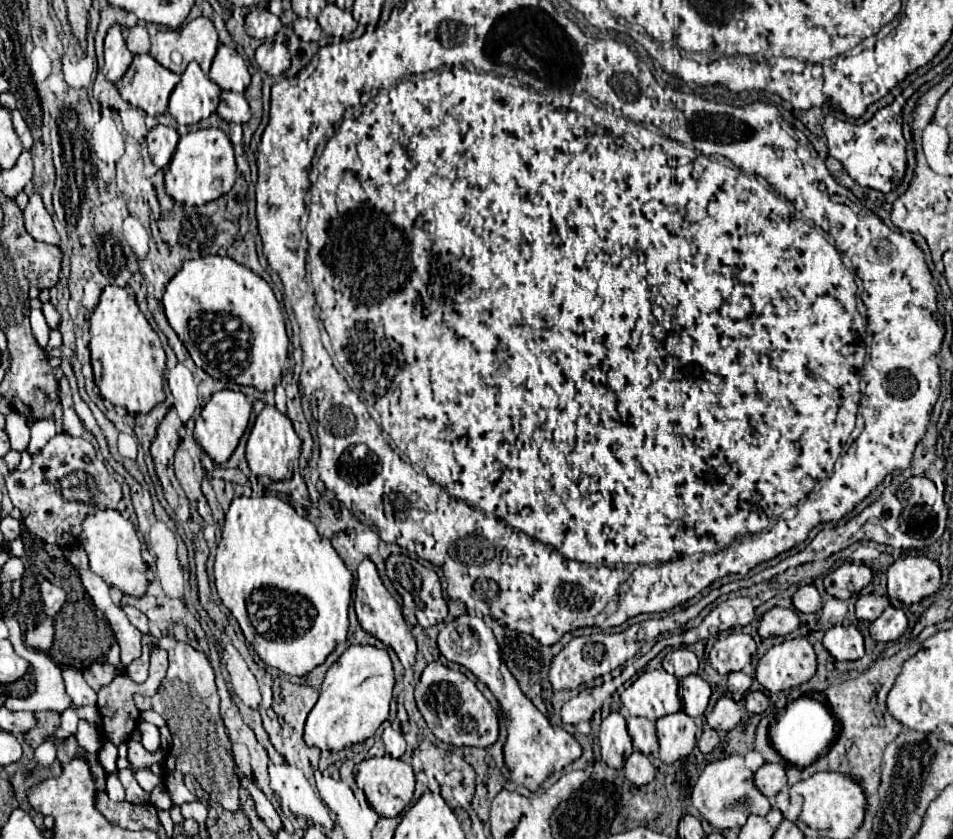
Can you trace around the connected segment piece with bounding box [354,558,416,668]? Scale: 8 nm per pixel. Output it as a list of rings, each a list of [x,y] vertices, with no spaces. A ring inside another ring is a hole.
[[[368,558],[362,560],[356,572],[358,572],[358,584],[356,584],[354,606],[356,606],[356,616],[358,616],[360,626],[364,628],[364,632],[372,634],[374,638],[378,638],[386,646],[390,646],[396,652],[396,656],[400,658],[402,666],[410,668],[414,664],[414,660],[416,660],[416,640],[412,638],[412,634],[410,634],[410,630],[408,630],[408,626],[406,626],[406,622],[402,618],[398,602],[384,588],[384,584],[382,584],[382,580],[378,576],[378,570],[376,570],[372,560],[368,560]]]

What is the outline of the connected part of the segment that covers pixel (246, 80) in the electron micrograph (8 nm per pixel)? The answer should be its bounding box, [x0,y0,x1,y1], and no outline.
[208,44,250,94]

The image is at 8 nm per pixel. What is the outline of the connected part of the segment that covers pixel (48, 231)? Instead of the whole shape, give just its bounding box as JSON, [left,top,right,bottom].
[24,192,60,244]

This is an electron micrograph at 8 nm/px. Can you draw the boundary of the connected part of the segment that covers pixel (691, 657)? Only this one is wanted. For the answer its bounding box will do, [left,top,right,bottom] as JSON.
[664,648,698,678]

